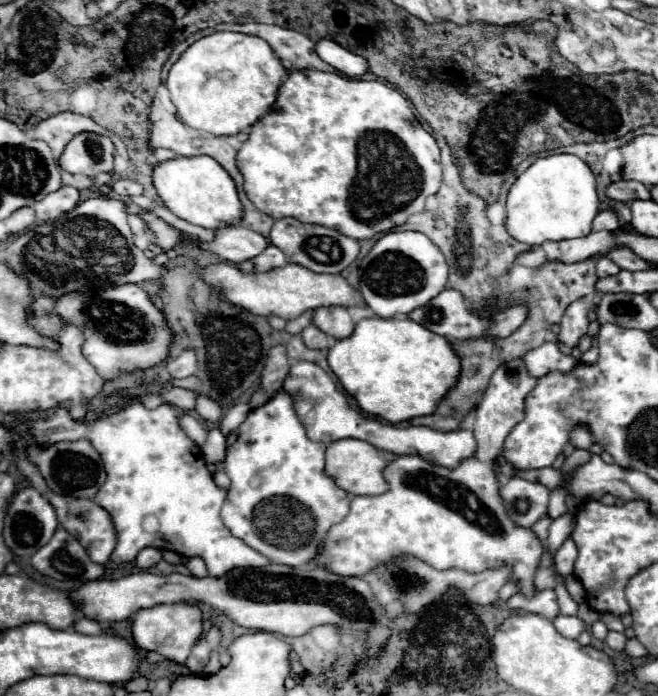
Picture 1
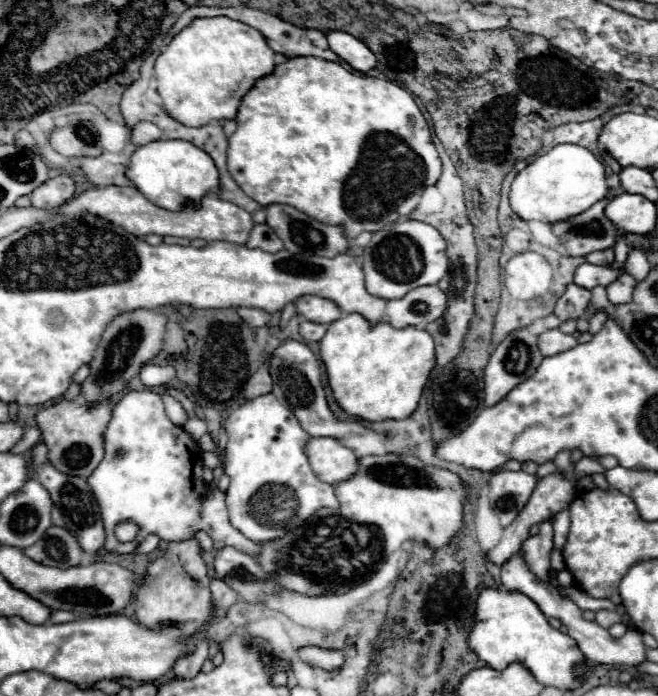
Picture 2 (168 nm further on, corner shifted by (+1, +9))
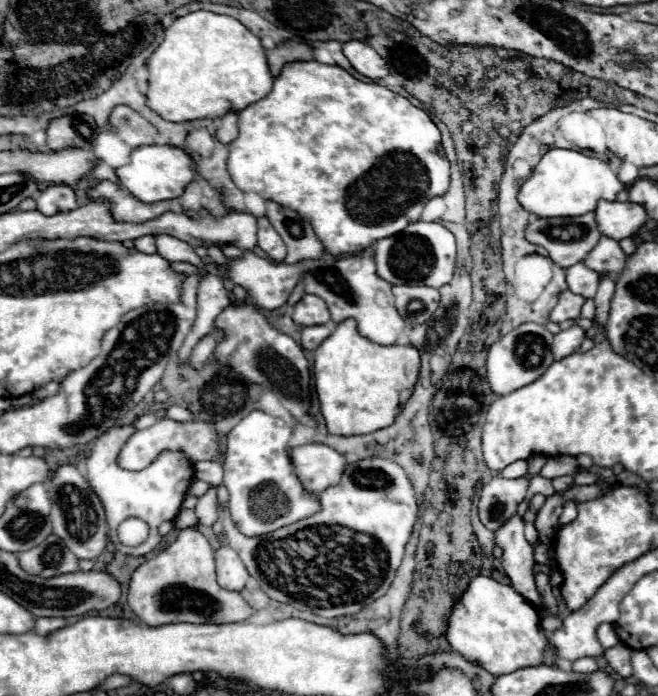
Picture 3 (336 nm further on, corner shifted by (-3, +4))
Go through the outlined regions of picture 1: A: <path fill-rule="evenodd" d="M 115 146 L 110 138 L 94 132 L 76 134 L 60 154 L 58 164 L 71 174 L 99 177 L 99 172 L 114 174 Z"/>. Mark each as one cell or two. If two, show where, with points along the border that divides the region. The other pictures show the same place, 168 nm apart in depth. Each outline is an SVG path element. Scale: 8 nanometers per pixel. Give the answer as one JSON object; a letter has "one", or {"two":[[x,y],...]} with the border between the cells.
{"A":"one"}

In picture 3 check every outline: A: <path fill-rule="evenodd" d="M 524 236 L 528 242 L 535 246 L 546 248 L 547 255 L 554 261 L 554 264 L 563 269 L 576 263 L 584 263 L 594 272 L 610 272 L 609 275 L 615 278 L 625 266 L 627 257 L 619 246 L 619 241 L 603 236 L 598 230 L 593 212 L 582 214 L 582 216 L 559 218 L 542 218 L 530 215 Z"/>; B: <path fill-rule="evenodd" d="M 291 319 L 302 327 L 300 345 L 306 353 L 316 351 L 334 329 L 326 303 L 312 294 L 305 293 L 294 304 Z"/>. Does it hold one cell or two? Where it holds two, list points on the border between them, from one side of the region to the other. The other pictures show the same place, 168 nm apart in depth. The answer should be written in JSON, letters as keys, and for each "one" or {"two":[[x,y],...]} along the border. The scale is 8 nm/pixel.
{"A":{"two":[[602,235],[597,244],[583,258],[583,262]]},"B":{"two":[[330,323],[305,325],[302,327]]}}

